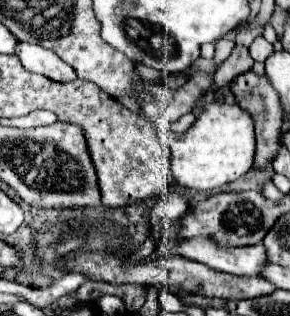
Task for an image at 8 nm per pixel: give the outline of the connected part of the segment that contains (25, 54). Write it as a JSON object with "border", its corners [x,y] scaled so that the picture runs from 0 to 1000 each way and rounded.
{"border":[[[62,133],[55,146],[55,177],[69,184],[76,209],[97,228],[145,234],[172,253],[193,259],[241,259],[262,247],[255,215],[241,215],[221,190],[207,190],[186,165],[131,146],[131,139],[97,139],[97,133]]]}

